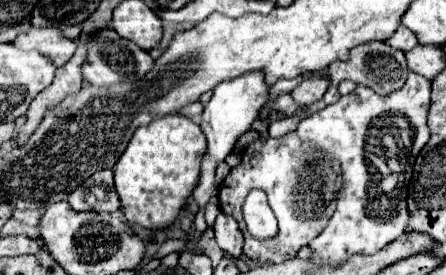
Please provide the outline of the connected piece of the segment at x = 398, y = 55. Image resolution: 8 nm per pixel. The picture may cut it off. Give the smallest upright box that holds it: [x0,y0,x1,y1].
[328,42,408,94]

